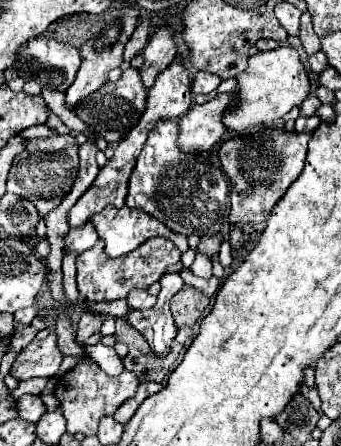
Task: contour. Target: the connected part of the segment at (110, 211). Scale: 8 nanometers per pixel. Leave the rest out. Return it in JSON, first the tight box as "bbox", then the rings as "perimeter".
{"bbox":[91,205,189,257],"perimeter":[[[107,205],[101,213],[93,215],[91,221],[93,221],[93,225],[95,225],[99,237],[105,239],[105,253],[107,253],[109,257],[127,255],[129,251],[133,251],[135,247],[139,247],[141,243],[145,243],[147,239],[153,239],[153,237],[171,239],[181,251],[187,251],[187,249],[189,249],[185,235],[171,231],[171,229],[165,227],[161,221],[157,221],[155,217],[151,217],[149,213],[145,213],[145,211],[141,211],[141,209],[131,209],[131,207],[127,207],[127,205],[123,205],[121,209],[117,209],[117,207],[113,207],[113,205]]]}

